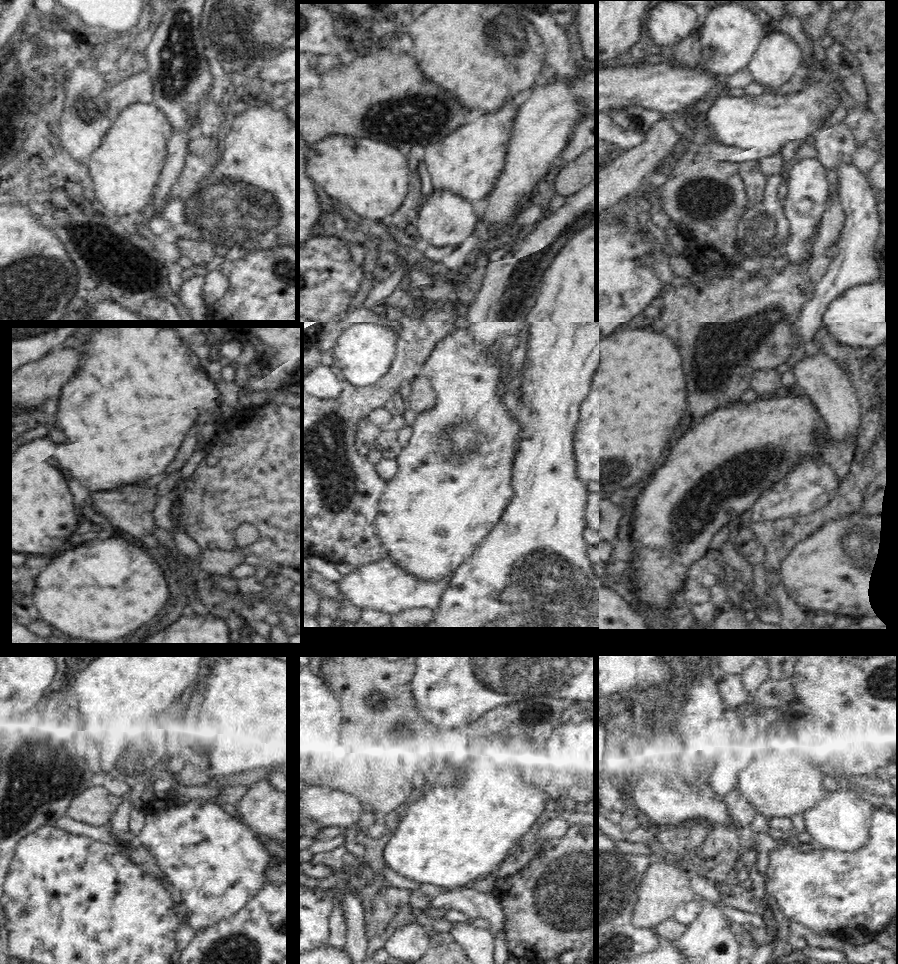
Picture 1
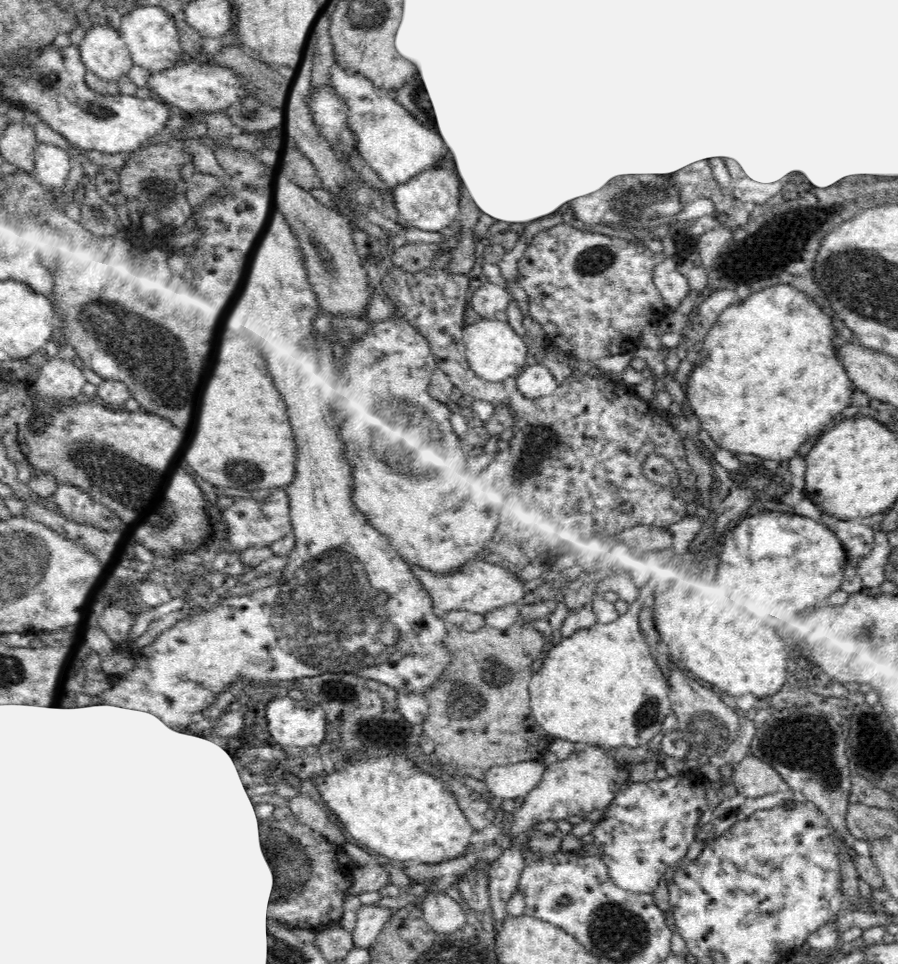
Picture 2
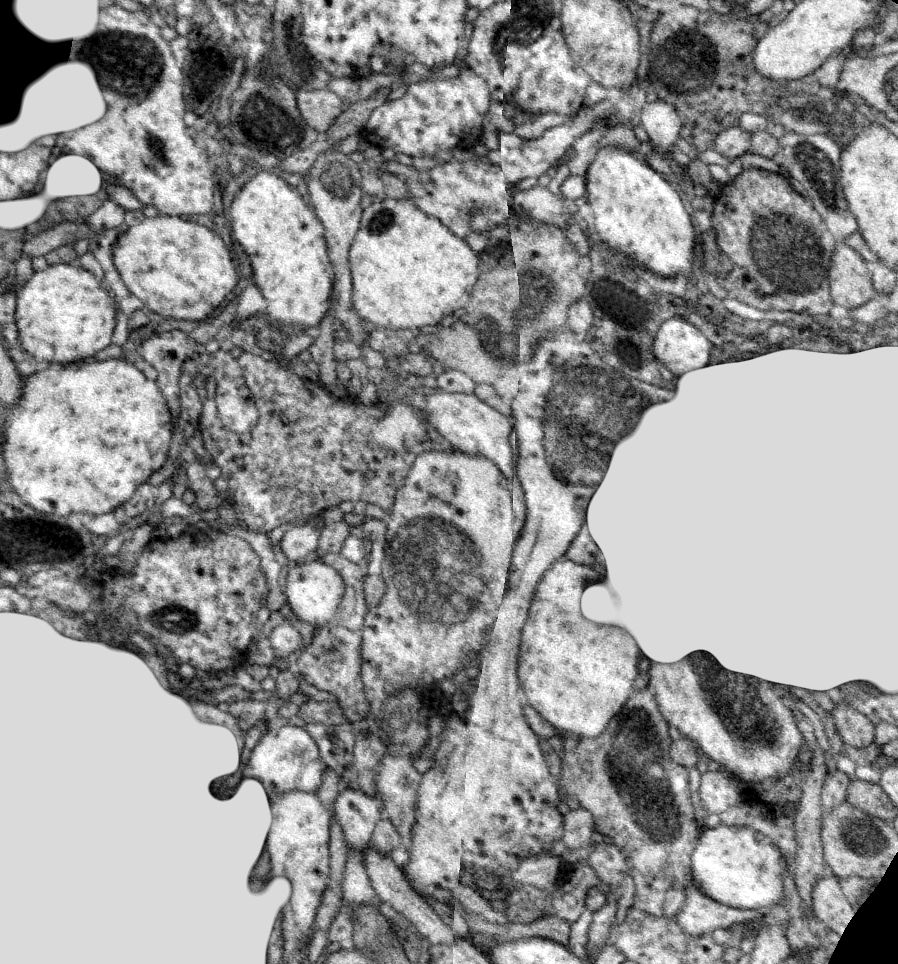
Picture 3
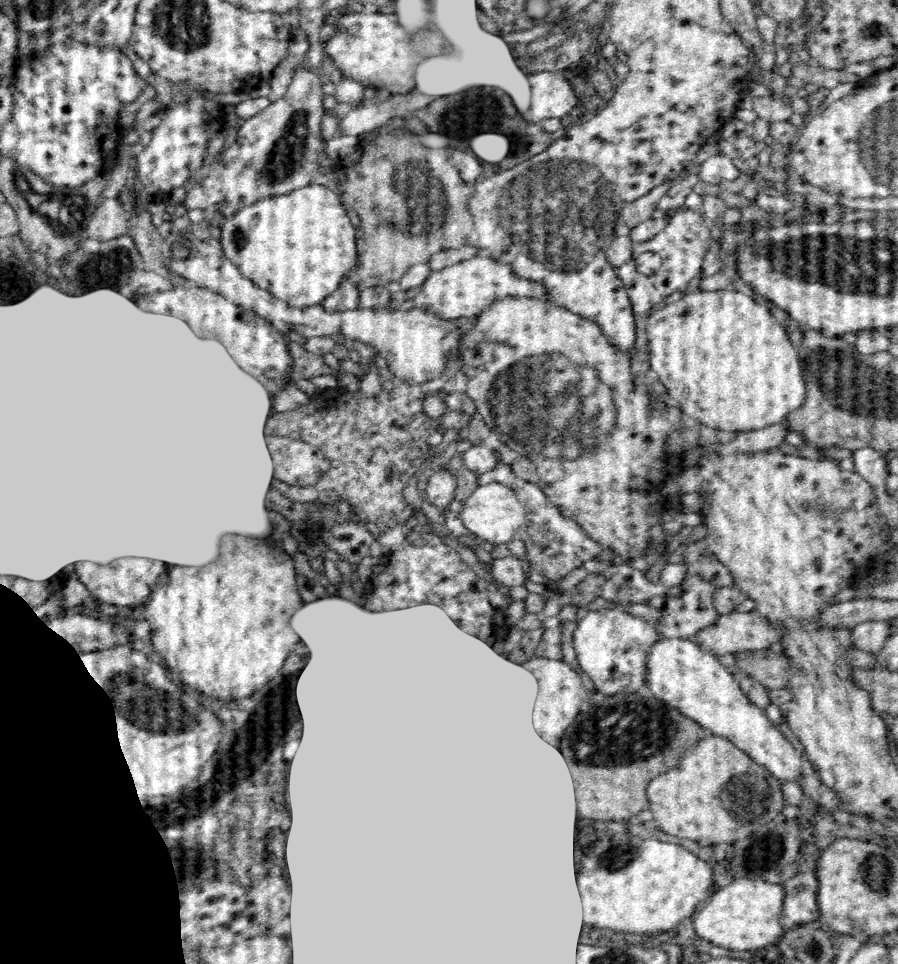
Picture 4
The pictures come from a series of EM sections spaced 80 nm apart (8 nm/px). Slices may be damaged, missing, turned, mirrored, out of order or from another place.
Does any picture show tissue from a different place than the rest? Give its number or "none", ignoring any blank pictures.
none

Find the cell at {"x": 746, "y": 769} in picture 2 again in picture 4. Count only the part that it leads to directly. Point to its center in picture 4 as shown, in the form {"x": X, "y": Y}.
{"x": 108, "y": 220}

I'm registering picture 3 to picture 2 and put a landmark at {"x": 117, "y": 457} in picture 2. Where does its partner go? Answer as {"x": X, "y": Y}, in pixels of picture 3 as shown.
{"x": 716, "y": 694}

